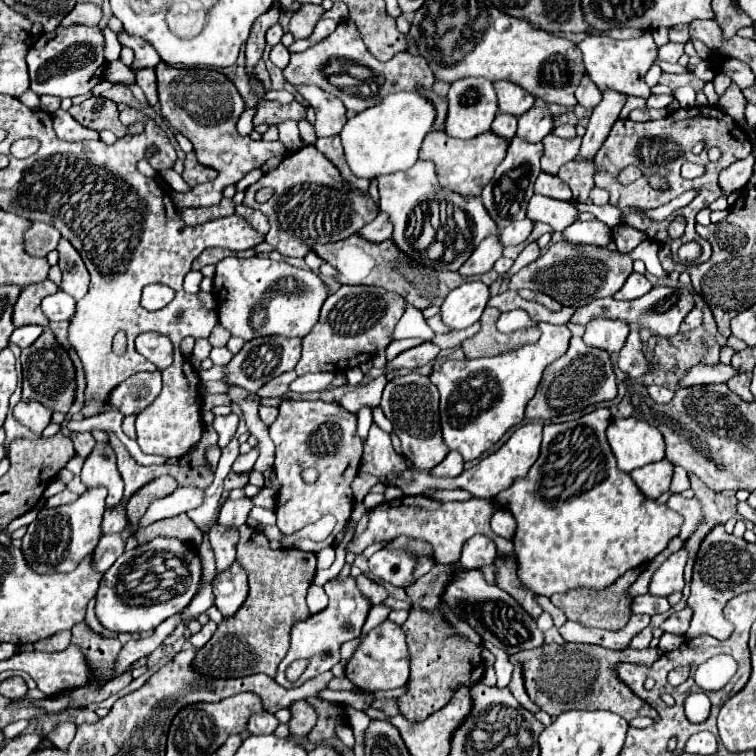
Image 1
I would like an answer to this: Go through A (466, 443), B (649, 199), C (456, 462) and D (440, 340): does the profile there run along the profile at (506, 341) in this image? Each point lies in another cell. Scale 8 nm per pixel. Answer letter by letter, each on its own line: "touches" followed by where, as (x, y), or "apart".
A: touches (511, 350)
B: apart
C: apart
D: touches (472, 336)

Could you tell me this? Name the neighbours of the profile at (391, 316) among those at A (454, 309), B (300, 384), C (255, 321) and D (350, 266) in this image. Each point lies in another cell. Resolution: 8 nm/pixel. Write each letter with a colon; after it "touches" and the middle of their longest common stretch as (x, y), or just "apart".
A: apart
B: touches (316, 371)
C: touches (318, 317)
D: touches (380, 286)

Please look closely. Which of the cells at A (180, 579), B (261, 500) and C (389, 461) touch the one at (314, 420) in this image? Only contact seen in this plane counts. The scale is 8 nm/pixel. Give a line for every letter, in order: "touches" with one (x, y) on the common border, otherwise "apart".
A: apart
B: touches (275, 500)
C: touches (361, 456)

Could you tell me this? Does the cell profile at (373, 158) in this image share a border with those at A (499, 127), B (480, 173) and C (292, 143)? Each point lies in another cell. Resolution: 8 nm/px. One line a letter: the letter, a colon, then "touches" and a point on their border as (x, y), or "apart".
A: apart
B: touches (421, 143)
C: apart

